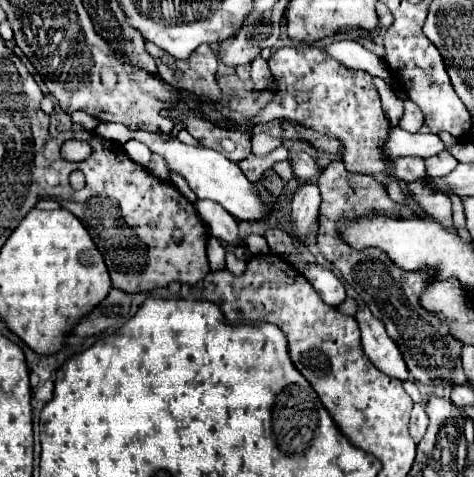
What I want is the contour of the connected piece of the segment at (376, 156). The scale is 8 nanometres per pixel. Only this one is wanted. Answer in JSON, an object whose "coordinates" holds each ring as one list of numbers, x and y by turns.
{"coordinates":[[348,29,310,44,278,48,268,60,276,80,274,96,254,118,248,118,244,126,268,124,278,118,296,120,298,124,316,132,334,134,344,144,342,162,346,170,362,174,388,172,390,168,388,160,382,156,382,146,390,132,390,122,380,106,380,96,372,84,372,78,362,70,340,64,322,48,341,40,355,40,359,35,358,31]]}

